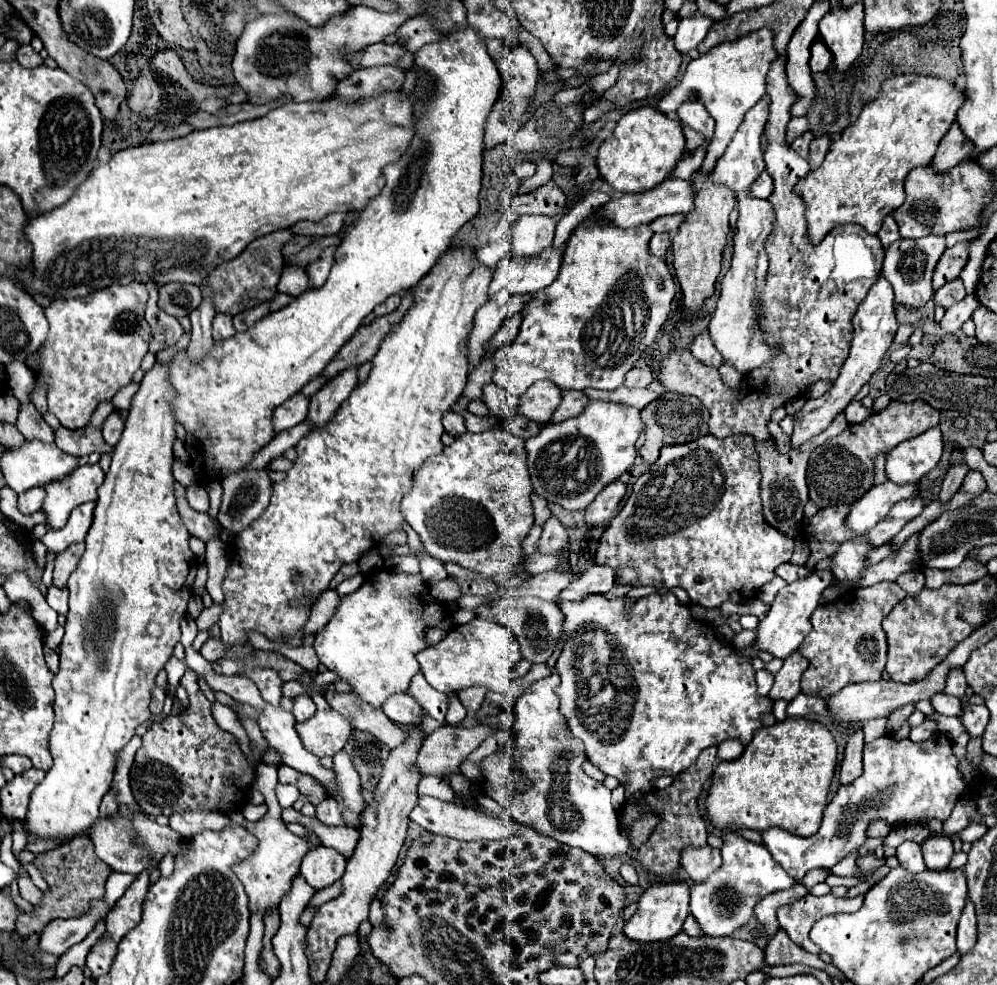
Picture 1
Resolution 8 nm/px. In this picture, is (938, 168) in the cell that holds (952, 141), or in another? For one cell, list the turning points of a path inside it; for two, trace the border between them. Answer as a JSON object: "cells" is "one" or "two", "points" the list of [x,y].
{"cells":"one","points":[[948,155]]}

